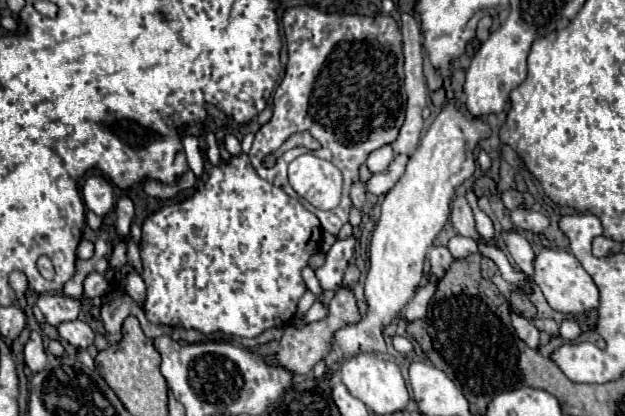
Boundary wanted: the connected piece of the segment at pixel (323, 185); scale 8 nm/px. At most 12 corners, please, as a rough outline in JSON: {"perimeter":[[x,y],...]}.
{"perimeter":[[302,154],[288,166],[296,194],[320,210],[340,202],[342,173]]}

